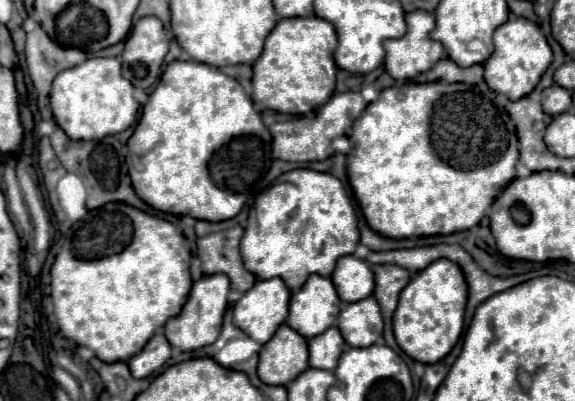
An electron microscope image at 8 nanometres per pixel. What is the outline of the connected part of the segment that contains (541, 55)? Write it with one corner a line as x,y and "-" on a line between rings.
511,18
495,30
493,42
495,42
495,52
483,64
487,86
493,92
505,94
509,100
519,100
527,96
539,84
543,72
549,68
553,60
553,52
541,28
527,18

